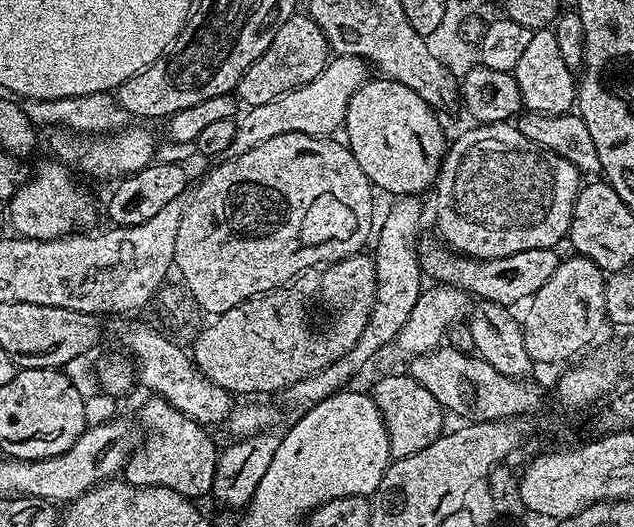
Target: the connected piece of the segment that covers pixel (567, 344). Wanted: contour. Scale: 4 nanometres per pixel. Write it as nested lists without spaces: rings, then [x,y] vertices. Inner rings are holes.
[[[582,256],[564,257],[549,280],[530,299],[523,344],[532,363],[563,362],[583,350],[599,334],[607,316],[604,271]]]

